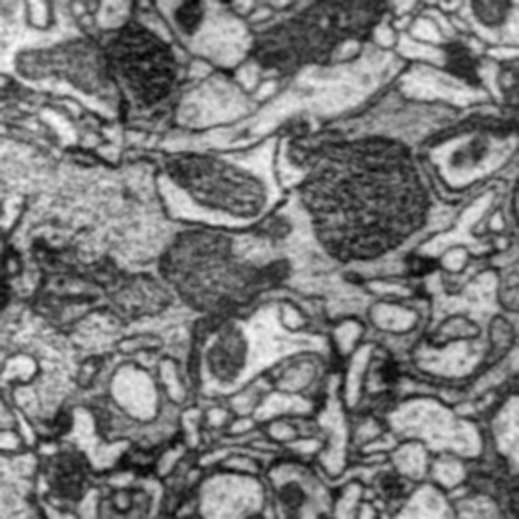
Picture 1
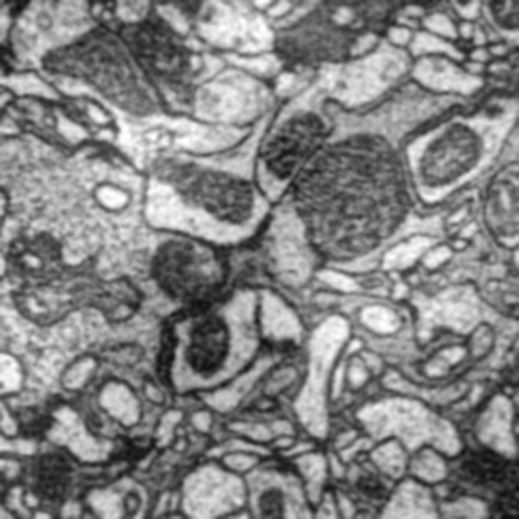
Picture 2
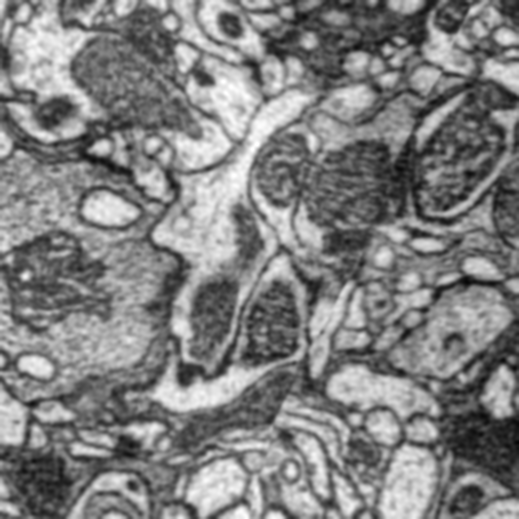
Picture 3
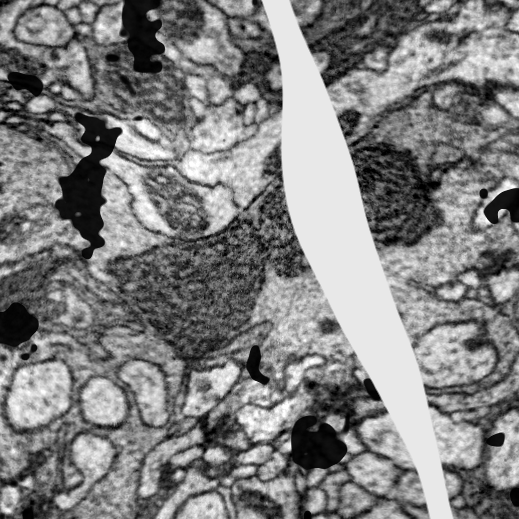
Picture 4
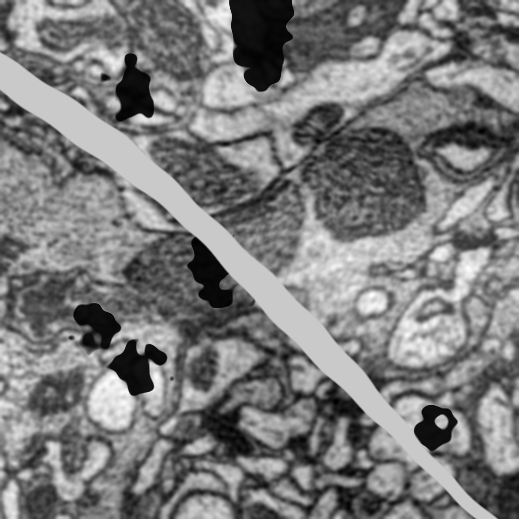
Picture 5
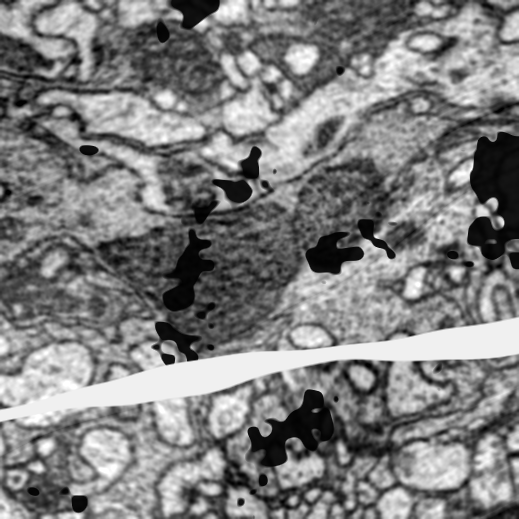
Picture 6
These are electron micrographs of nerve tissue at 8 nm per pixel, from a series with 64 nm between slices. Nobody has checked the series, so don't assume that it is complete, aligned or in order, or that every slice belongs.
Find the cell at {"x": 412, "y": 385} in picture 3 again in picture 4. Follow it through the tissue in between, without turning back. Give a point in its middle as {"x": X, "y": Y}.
{"x": 462, "y": 445}

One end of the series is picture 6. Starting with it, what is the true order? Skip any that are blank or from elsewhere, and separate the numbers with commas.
6, 4, 5, 1, 2, 3

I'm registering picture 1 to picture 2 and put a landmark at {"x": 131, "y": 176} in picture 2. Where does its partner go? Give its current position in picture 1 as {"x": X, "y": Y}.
{"x": 149, "y": 173}

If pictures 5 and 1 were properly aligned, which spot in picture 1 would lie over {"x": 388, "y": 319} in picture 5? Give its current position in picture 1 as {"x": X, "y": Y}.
{"x": 406, "y": 334}

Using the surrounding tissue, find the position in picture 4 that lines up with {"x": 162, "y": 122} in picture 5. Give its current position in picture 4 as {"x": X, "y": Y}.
{"x": 146, "y": 153}

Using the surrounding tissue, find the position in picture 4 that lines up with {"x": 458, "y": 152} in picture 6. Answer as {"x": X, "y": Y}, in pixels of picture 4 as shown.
{"x": 493, "y": 166}

